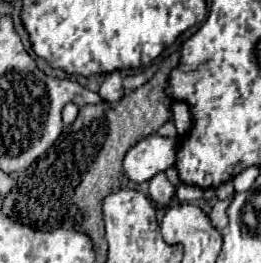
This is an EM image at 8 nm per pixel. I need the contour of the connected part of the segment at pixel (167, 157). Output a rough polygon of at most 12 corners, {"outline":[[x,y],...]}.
{"outline":[[147,135],[123,159],[133,183],[175,163],[181,137]]}

